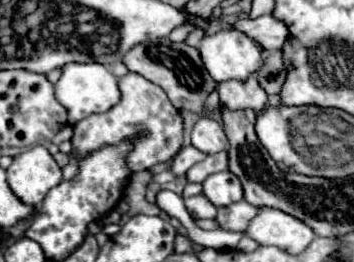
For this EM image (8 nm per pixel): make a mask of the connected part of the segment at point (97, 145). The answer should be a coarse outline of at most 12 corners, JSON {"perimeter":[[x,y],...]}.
{"perimeter":[[141,74],[121,102],[73,126],[71,156],[133,140],[131,172],[183,148],[181,110]]}

